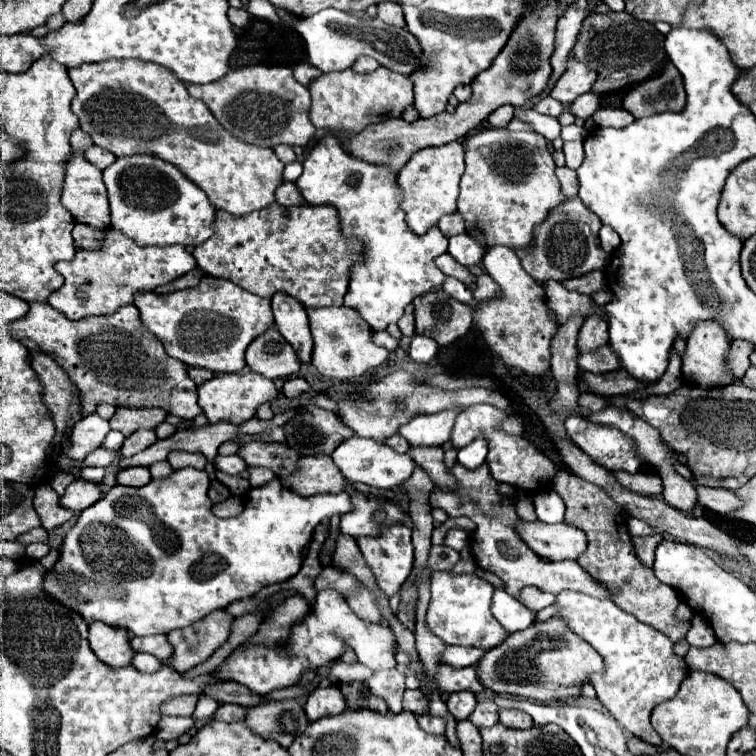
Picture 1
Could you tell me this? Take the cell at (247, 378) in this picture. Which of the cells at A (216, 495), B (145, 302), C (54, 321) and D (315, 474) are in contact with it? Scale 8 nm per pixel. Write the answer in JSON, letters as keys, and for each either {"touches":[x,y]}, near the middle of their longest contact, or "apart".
{"A":"apart","B":{"touches":[231,372]},"C":{"touches":[197,400]},"D":"apart"}

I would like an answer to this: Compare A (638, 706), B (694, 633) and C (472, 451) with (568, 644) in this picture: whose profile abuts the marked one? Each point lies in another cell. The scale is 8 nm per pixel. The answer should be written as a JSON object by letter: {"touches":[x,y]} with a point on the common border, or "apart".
{"A":{"touches":[585,642]},"B":"apart","C":"apart"}

